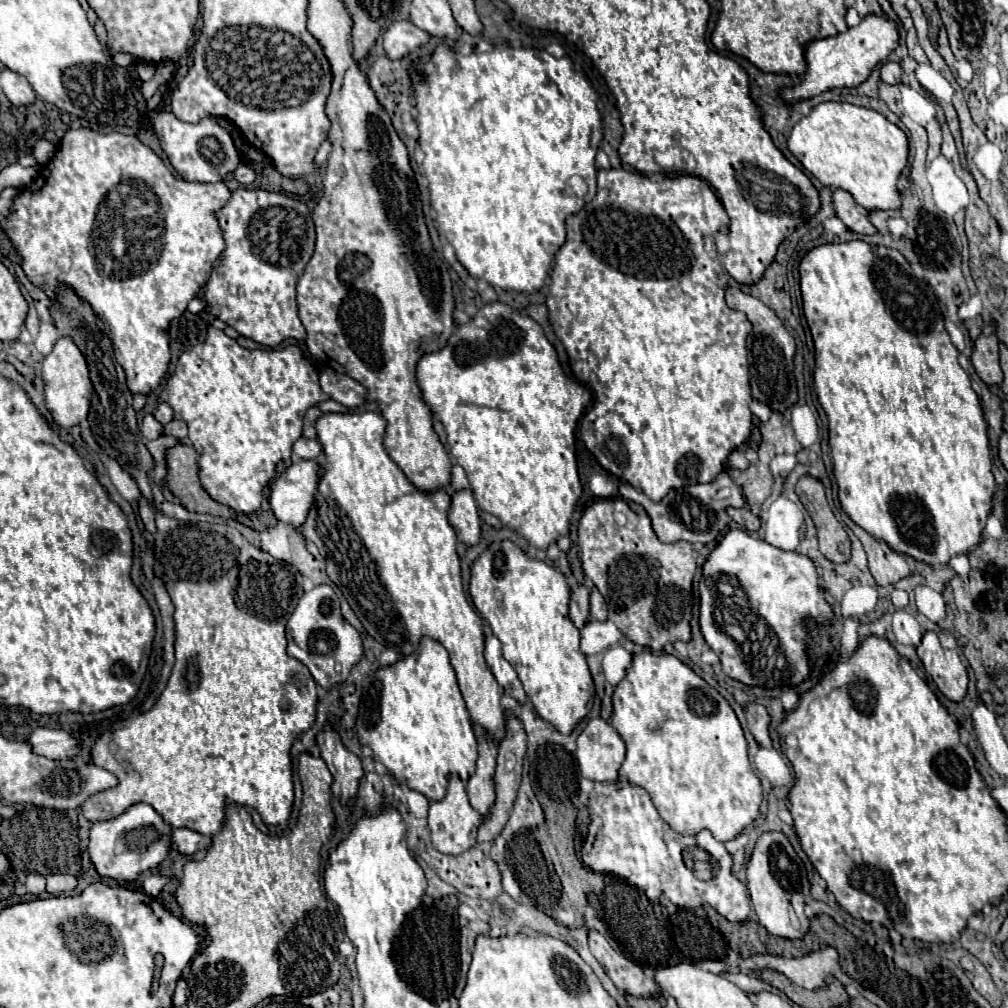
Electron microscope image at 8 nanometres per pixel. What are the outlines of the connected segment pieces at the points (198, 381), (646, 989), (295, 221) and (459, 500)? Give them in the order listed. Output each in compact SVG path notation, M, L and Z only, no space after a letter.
M214 327L208 329L204 343L180 355L174 375L160 393L160 401L166 401L174 409L176 419L188 423L188 439L200 453L200 481L206 493L240 513L260 509L264 487L274 479L276 465L290 457L294 441L302 437L302 419L306 411L326 399L328 395L318 383L318 371L304 359L300 347L244 349Z
M594 929L590 931L590 949L592 949L594 957L598 959L598 963L602 967L606 967L604 969L606 975L614 981L614 985L622 993L628 993L634 997L652 997L654 993L660 993L660 987L654 981L654 975L650 973L650 969L644 969L638 963L632 965L630 961L626 961Z
M236 189L232 191L228 205L218 211L218 221L224 231L226 249L216 261L210 281L206 283L206 311L234 327L240 335L254 339L260 345L278 347L284 339L290 337L306 341L306 329L298 319L296 307L296 283L314 253L316 241L312 213L306 203L286 193L270 193L262 189Z
M464 489L452 495L452 507L450 507L448 519L458 535L458 541L462 541L466 547L472 547L480 541L482 527L480 527L478 507L470 489Z

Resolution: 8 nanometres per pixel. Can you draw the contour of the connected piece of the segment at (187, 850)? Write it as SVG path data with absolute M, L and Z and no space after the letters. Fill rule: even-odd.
M174 829L172 843L178 847L180 853L194 855L198 849L210 849L212 847L212 837L202 835L194 829Z

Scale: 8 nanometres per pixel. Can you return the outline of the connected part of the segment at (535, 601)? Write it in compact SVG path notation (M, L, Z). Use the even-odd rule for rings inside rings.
M510 541L492 543L472 565L470 595L478 613L490 623L494 635L502 643L504 659L514 667L524 691L534 705L536 713L562 735L570 735L574 727L588 715L588 701L594 697L594 681L586 665L586 655L580 651L580 631L568 617L570 587L566 577L536 559L530 559L522 549Z

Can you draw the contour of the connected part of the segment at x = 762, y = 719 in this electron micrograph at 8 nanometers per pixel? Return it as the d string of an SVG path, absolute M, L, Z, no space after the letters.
M750 703L746 707L746 719L748 719L748 727L750 733L754 735L754 739L758 741L760 747L772 749L772 739L770 739L770 715L766 711L766 707L758 705L758 703Z

